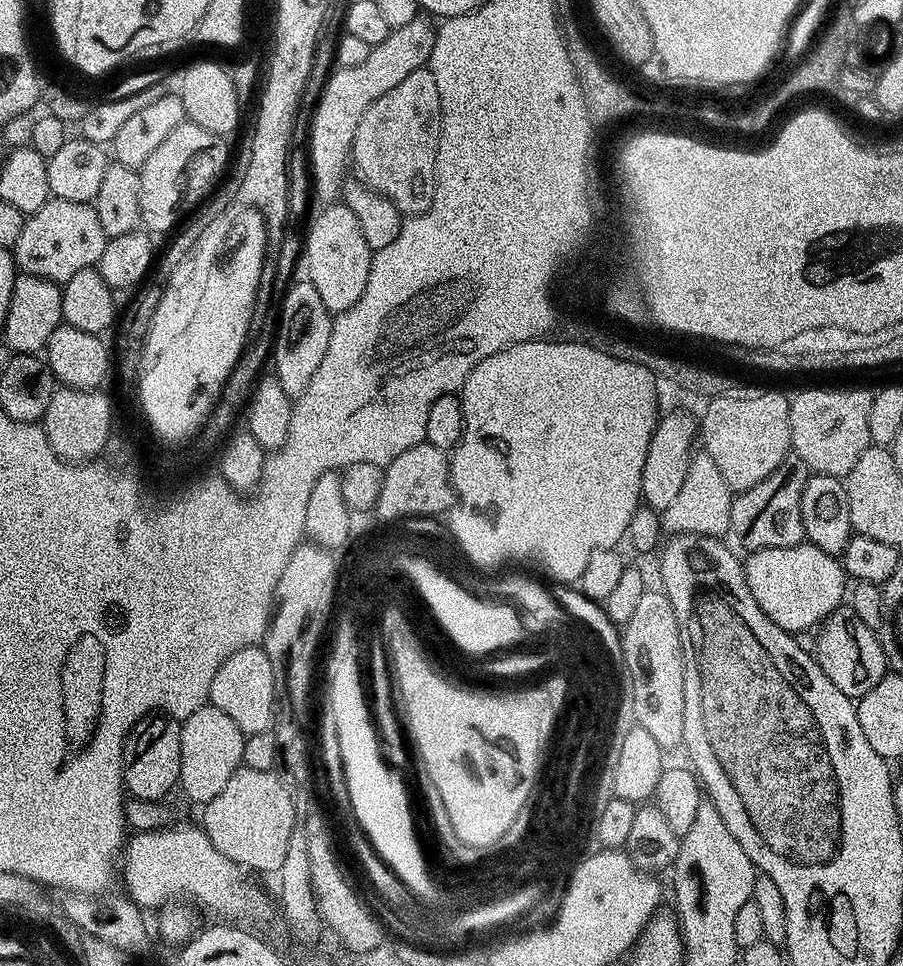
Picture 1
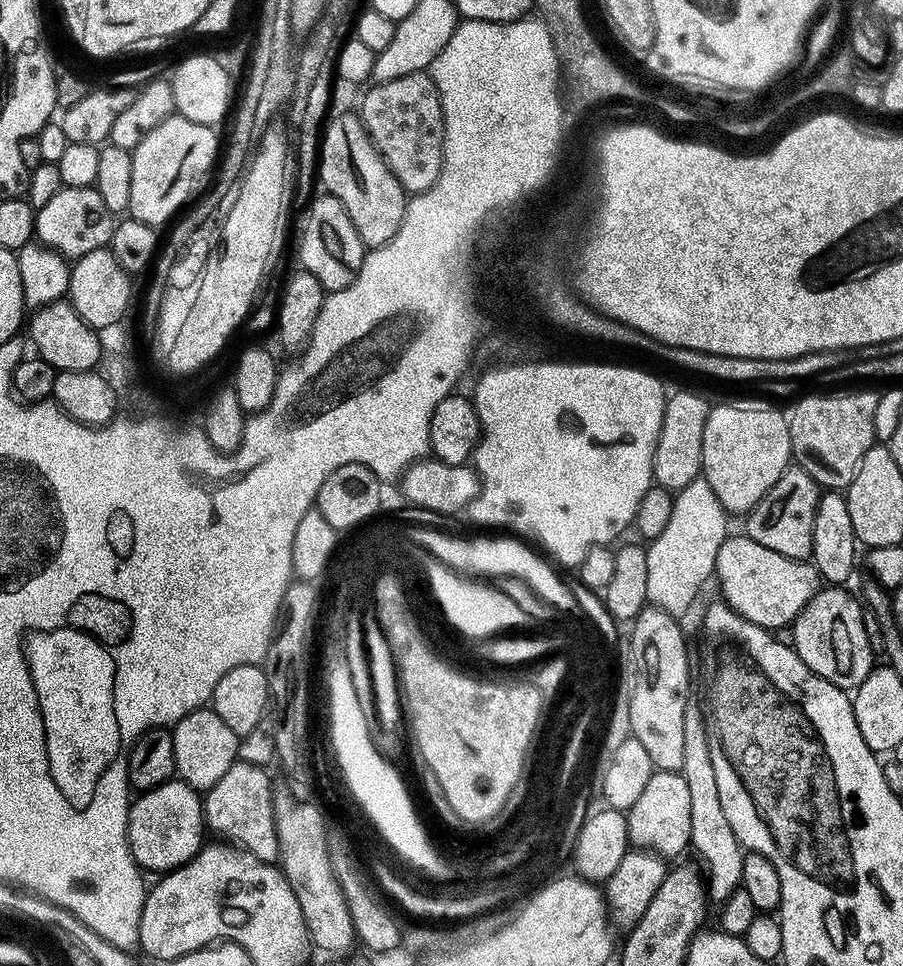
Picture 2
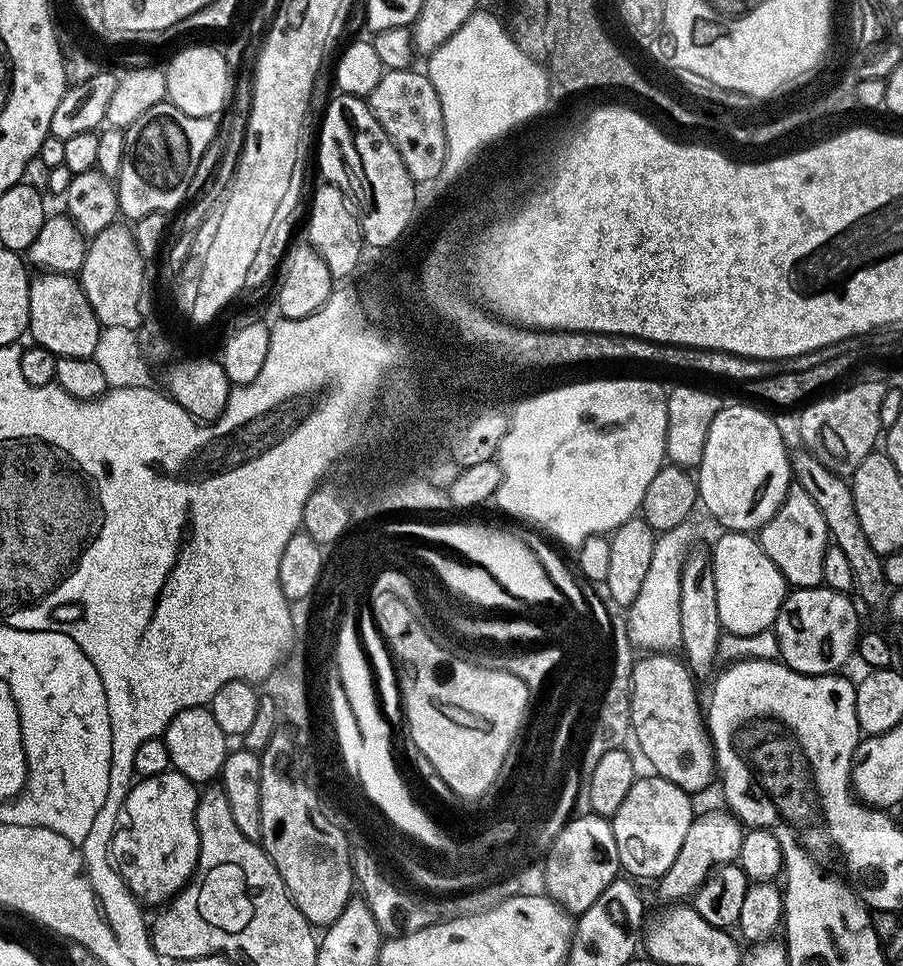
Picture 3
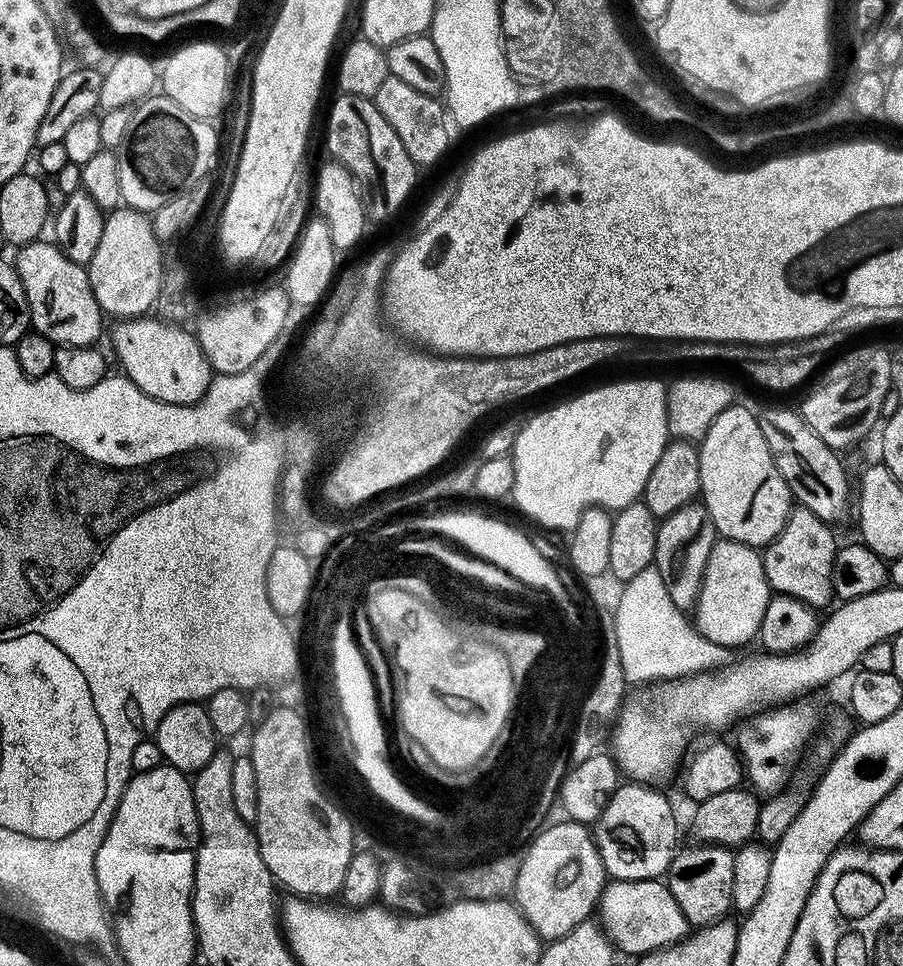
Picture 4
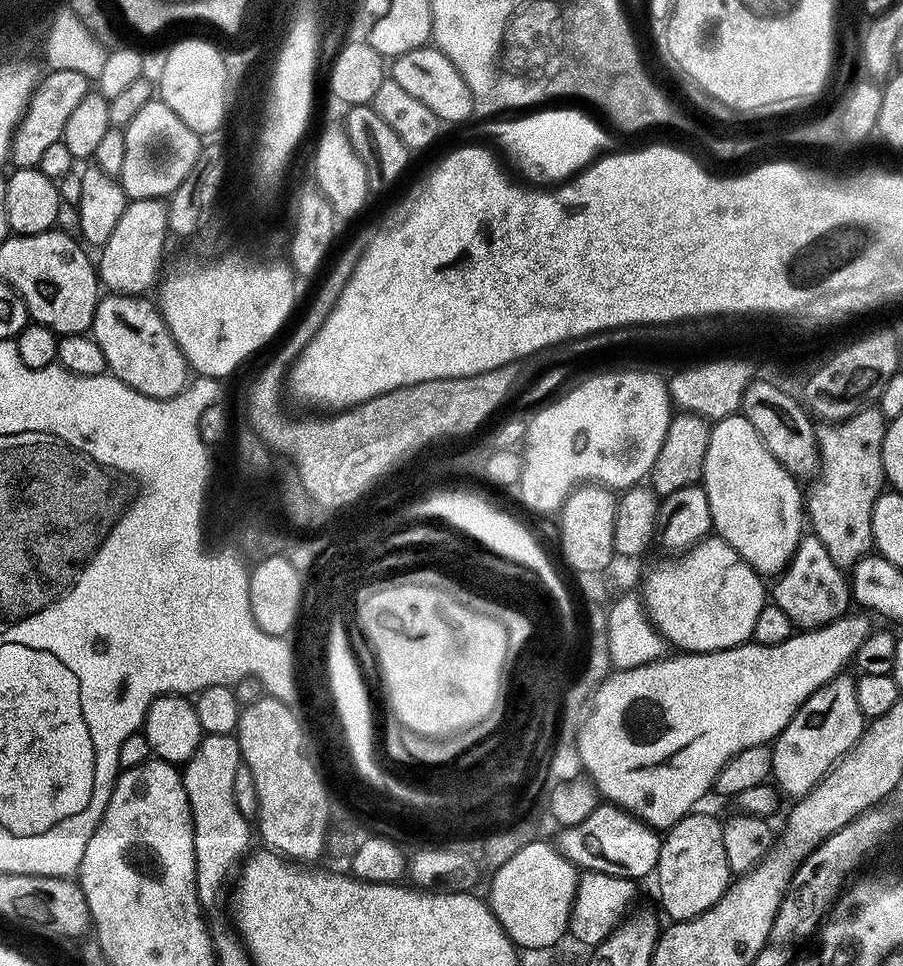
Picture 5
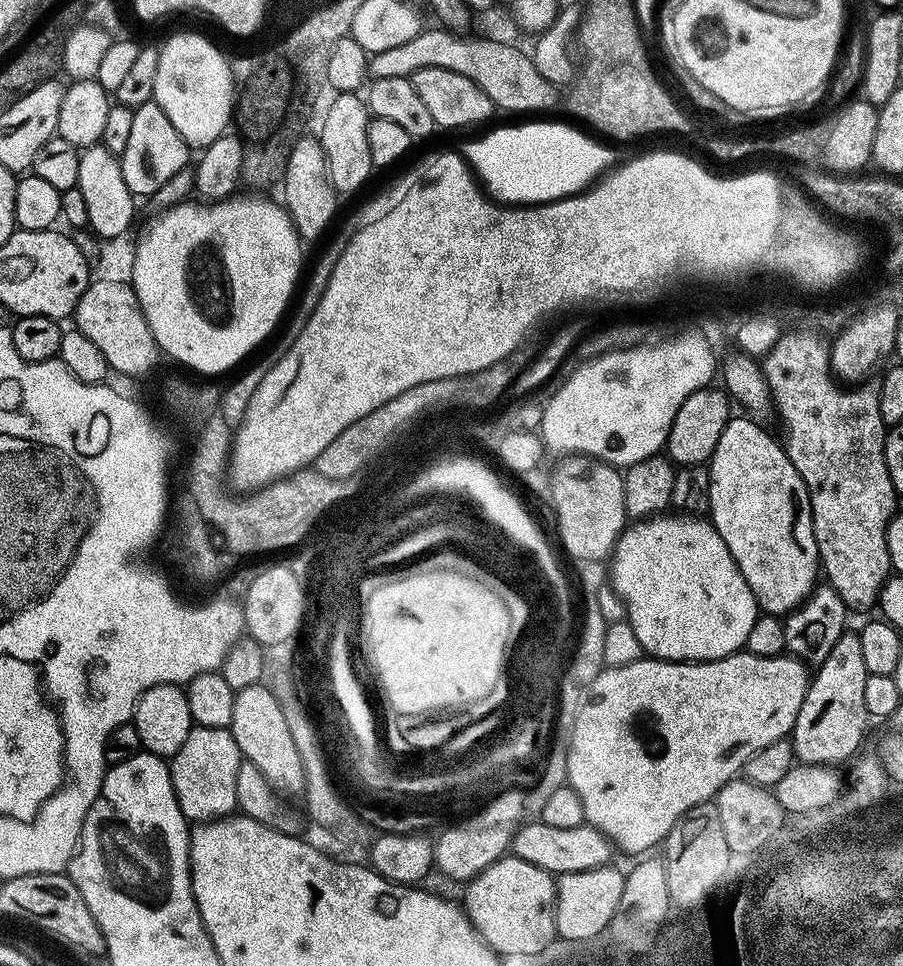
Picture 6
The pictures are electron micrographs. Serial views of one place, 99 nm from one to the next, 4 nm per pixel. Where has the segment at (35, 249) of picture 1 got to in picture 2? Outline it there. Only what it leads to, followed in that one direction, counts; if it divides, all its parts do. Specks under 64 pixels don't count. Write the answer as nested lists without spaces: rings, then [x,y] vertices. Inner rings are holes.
[[[61,186],[36,213],[35,239],[46,248],[53,248],[65,258],[79,258],[90,254],[90,250],[108,248],[112,243],[112,232],[118,223],[117,217],[102,202],[102,194],[91,188],[69,188]]]

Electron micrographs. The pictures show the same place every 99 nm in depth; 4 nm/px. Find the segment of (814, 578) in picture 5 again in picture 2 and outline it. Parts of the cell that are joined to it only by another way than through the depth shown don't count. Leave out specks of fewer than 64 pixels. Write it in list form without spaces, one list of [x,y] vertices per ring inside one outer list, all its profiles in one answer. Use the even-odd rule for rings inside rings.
[[[790,466],[774,486],[746,513],[743,531],[758,546],[774,550],[791,560],[807,561],[814,546],[814,526],[822,508],[822,488],[816,479],[799,466]]]

